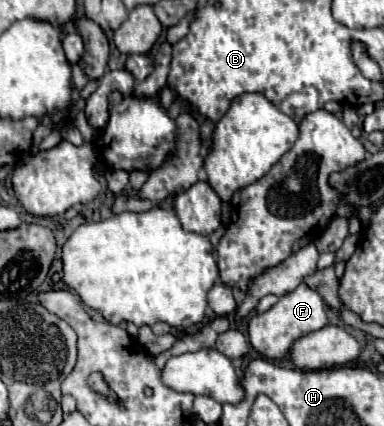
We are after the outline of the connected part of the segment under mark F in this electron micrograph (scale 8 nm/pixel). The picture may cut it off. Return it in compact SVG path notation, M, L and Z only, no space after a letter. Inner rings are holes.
M300 284L296 290L280 296L280 300L266 312L262 314L254 314L248 322L248 340L252 344L252 348L256 352L260 352L266 358L272 360L282 360L290 356L290 348L292 342L308 332L320 330L328 324L326 318L326 304L324 300L318 296L318 292L314 292L312 288L308 288L306 284Z

